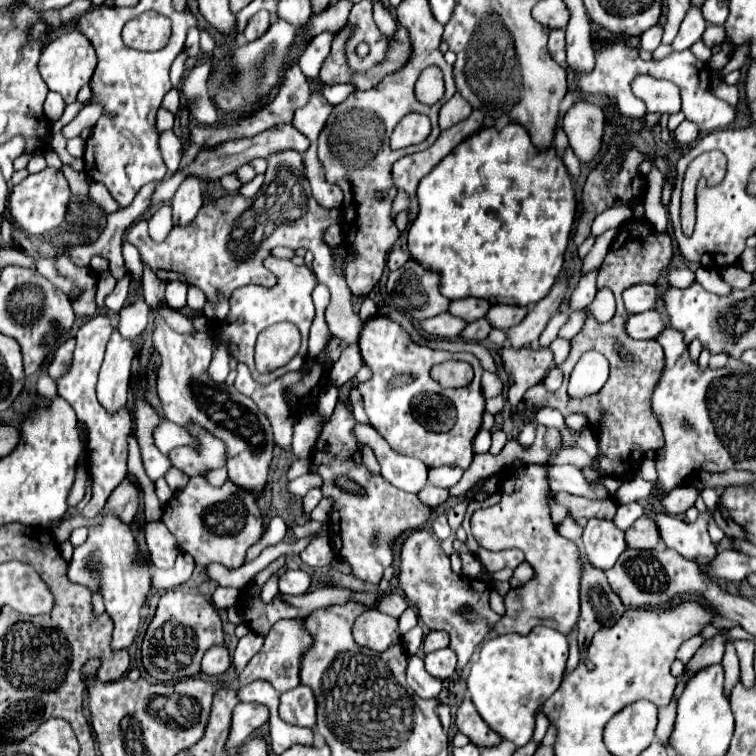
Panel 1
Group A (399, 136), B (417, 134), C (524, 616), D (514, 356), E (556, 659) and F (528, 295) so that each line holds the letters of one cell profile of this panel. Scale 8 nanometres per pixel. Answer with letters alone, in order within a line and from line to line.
A B
C
D
E
F

